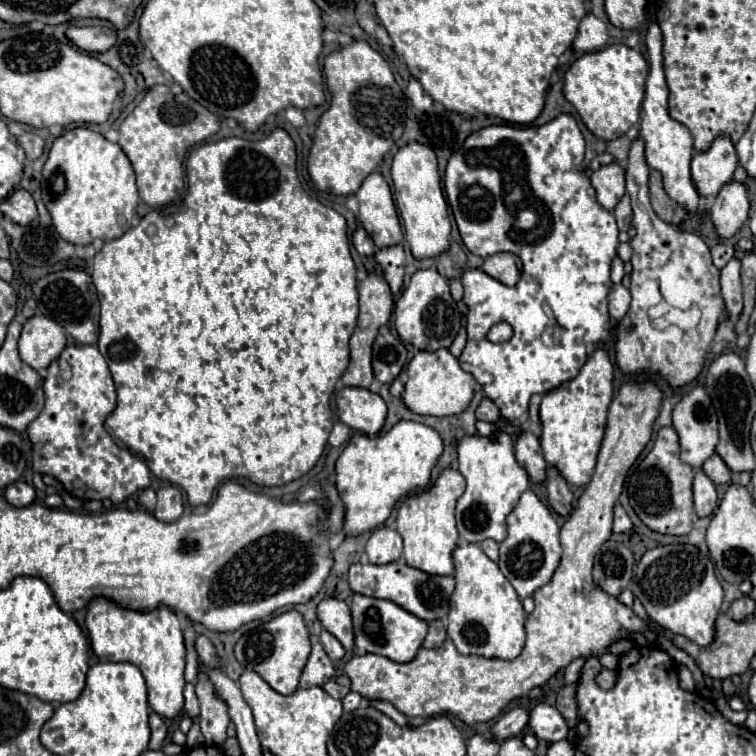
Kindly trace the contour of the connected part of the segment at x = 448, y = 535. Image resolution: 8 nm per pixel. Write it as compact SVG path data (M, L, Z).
M448 468L440 474L434 486L428 490L406 498L398 508L398 534L404 540L404 562L412 568L418 568L426 574L438 574L438 576L452 576L454 574L454 560L452 552L458 546L458 530L454 520L454 508L456 500L464 494L466 482L460 472Z

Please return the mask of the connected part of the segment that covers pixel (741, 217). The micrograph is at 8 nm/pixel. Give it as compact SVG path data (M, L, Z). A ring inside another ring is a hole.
M732 180L720 190L720 194L716 196L710 208L714 232L718 234L720 240L732 238L742 228L742 224L748 218L748 208L750 208L750 202L748 202L744 184L738 184Z

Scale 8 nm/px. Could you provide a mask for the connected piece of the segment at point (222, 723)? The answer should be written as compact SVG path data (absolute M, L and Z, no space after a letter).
M198 672L196 694L200 700L200 728L206 738L206 744L222 748L230 718L226 714L226 706L222 706L218 698L214 698L214 690L210 690L210 682L206 682L206 674L202 672Z

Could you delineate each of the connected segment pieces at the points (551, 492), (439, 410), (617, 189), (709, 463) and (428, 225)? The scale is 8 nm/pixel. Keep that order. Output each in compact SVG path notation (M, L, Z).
M548 468L546 488L548 488L548 504L554 508L554 512L560 516L570 516L574 496L572 496L566 480L558 474L558 470Z
M450 350L438 352L418 352L408 364L408 382L404 384L402 400L416 414L432 414L432 416L450 416L460 414L468 408L474 396L474 376L464 372L458 360L450 354Z
M620 164L602 166L600 170L596 170L592 174L590 180L592 180L592 186L596 190L598 204L604 210L612 212L626 192L624 190L624 170L622 170L622 166Z
M718 454L710 456L710 458L702 464L702 472L704 472L714 484L730 484L730 482L732 482L732 474L730 474L728 466L722 462L722 458L718 458Z
M410 142L404 148L400 148L392 162L392 182L394 182L394 200L404 220L404 236L410 244L412 256L416 260L424 260L448 252L452 226L448 218L448 204L444 200L434 150L418 142Z

